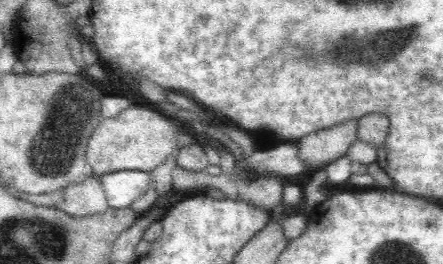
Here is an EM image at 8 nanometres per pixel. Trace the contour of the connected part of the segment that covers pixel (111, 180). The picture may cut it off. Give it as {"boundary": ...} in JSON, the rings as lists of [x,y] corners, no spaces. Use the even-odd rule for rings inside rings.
{"boundary":[[[123,170],[98,176],[106,195],[108,206],[129,207],[150,186],[150,173],[141,170]]]}

